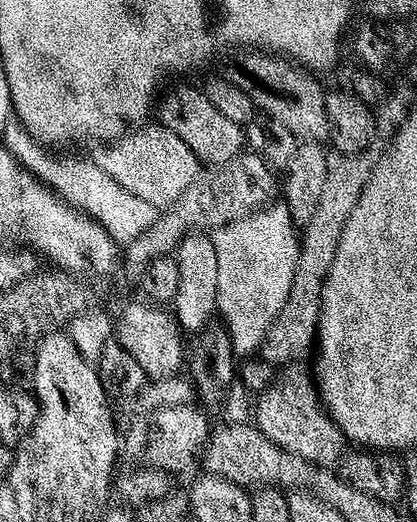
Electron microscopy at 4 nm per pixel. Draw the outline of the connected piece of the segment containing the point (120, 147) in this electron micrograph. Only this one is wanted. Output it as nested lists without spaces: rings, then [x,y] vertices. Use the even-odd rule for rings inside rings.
[[[159,124],[133,129],[109,141],[103,149],[100,155],[95,155],[96,165],[131,195],[146,200],[157,212],[168,210],[178,200],[182,200],[184,193],[202,173],[202,164],[194,152],[190,152],[190,148],[186,148],[186,144],[182,144],[174,132]]]

